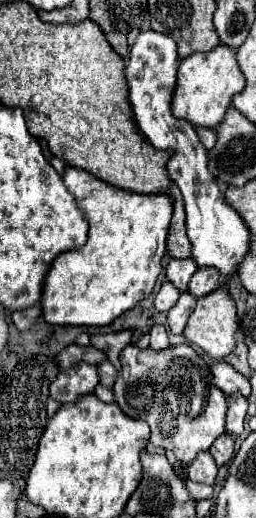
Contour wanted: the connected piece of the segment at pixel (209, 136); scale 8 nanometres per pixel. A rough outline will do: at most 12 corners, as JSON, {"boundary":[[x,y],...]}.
{"boundary":[[197,127],[197,135],[207,151],[217,143],[213,129]]}

